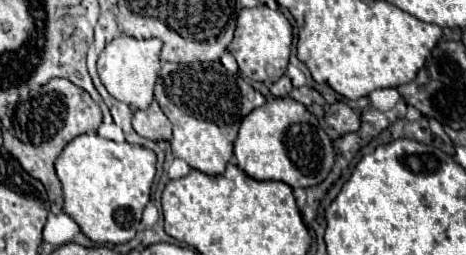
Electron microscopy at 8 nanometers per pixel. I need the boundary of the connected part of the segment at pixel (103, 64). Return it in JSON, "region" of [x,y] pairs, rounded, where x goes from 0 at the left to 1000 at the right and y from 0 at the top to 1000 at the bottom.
{"region":[[[258,133],[245,149],[227,188],[219,196],[210,227],[210,298],[227,353],[258,400],[270,400],[288,431],[309,431],[322,416],[330,384],[330,329],[343,275],[343,157],[292,157],[270,133]]]}

